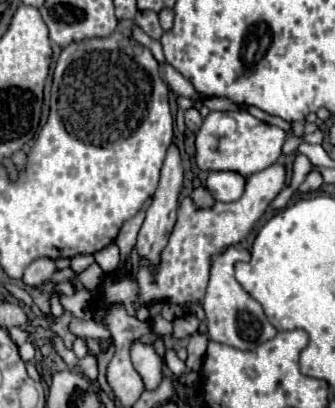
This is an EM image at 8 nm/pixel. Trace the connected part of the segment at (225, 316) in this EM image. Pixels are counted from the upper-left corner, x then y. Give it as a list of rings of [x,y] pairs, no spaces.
[[[229,247],[223,255],[213,257],[211,279],[209,279],[205,299],[203,299],[203,309],[207,313],[209,339],[217,341],[217,343],[225,343],[225,345],[241,349],[241,351],[253,351],[257,345],[261,345],[277,335],[277,329],[267,321],[263,307],[255,299],[251,299],[249,293],[235,279],[235,263],[249,261],[249,259],[251,259],[251,255],[243,247]]]

